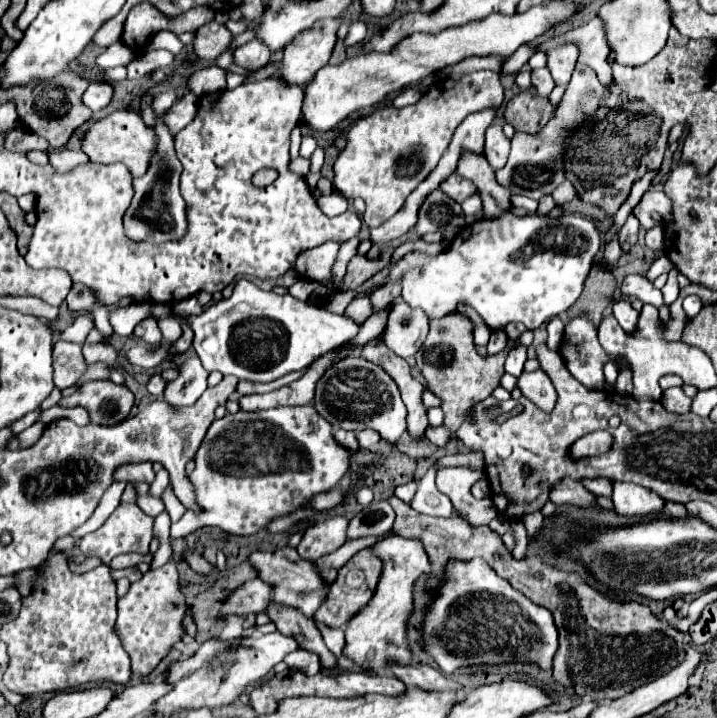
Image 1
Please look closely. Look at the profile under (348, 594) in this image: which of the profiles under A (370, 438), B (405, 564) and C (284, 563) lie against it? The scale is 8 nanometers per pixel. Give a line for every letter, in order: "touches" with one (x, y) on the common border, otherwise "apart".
A: apart
B: touches (375, 588)
C: touches (322, 602)

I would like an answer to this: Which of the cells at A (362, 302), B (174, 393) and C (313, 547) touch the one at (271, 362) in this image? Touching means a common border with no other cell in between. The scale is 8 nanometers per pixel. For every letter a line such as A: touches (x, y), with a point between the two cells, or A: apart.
A: touches (352, 320)
B: touches (201, 362)
C: apart

